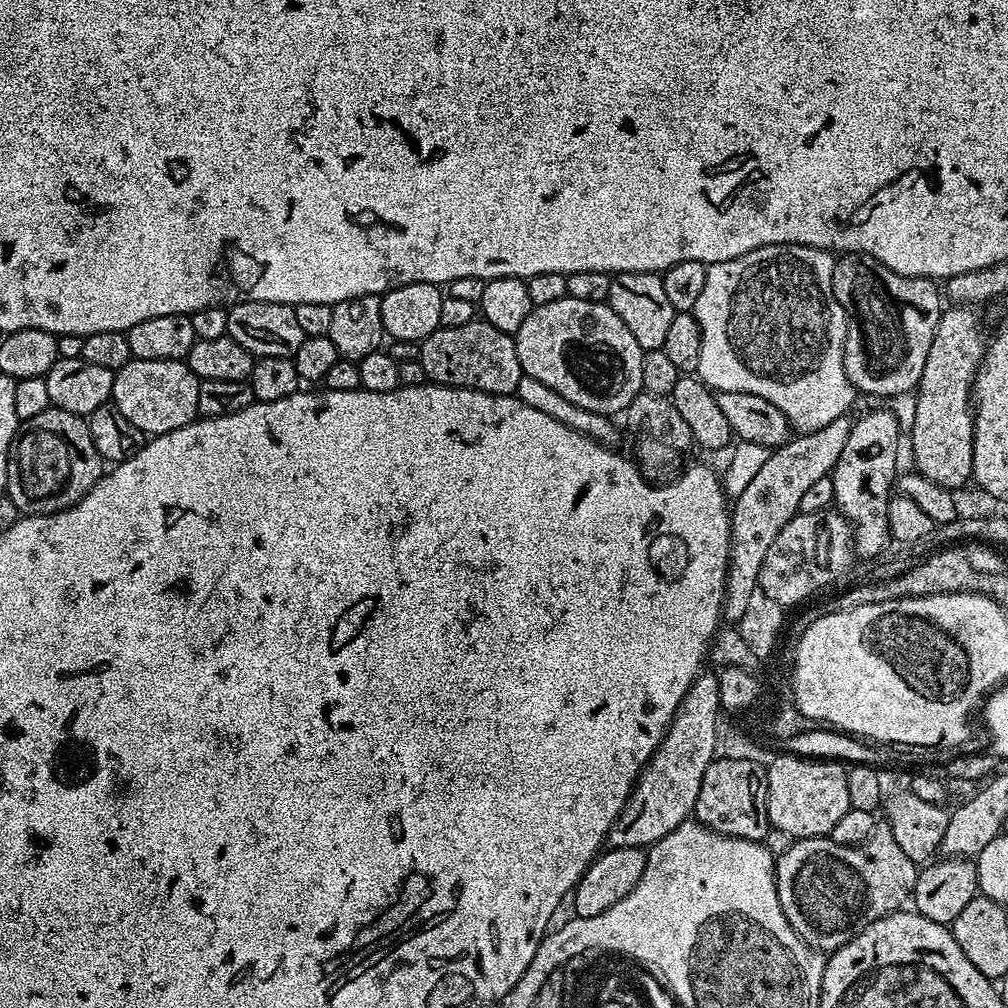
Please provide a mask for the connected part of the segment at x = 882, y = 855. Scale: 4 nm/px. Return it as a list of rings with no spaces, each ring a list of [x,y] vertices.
[[[878,822],[873,826],[863,844],[839,844],[828,836],[793,839],[790,850],[775,857],[774,863],[778,902],[786,914],[786,922],[790,922],[800,940],[821,954],[836,952],[855,938],[867,924],[901,911],[912,899],[918,871],[918,865],[906,858],[906,854],[902,854],[902,846],[894,842],[894,834],[886,822]]]

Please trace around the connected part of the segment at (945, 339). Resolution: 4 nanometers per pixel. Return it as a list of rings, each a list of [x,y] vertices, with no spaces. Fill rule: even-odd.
[[[948,306],[941,311],[934,342],[930,342],[930,354],[926,354],[926,366],[915,393],[917,409],[910,433],[915,471],[951,490],[963,489],[972,480],[972,383],[976,381],[976,372],[986,351],[984,324],[976,312],[979,311],[972,306]]]

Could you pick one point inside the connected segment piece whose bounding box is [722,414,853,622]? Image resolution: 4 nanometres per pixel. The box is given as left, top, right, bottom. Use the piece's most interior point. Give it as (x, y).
(774, 496)

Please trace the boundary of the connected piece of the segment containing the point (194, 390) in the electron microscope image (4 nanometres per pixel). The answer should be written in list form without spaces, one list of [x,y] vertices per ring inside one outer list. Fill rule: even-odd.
[[[137,360],[126,362],[114,374],[111,403],[138,430],[149,437],[161,436],[191,424],[198,416],[200,381],[184,360]]]

